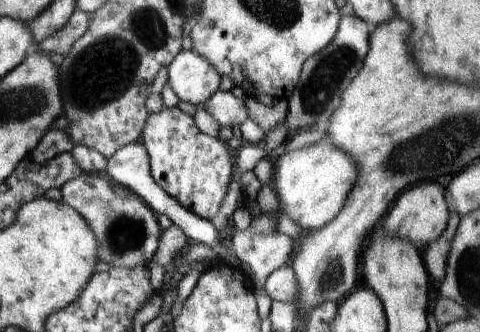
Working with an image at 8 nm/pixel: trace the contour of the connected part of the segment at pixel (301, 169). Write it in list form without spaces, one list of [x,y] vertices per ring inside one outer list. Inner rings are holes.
[[[327,139],[285,152],[276,159],[275,166],[271,186],[281,203],[280,213],[311,231],[325,227],[337,217],[359,177],[357,163]]]

